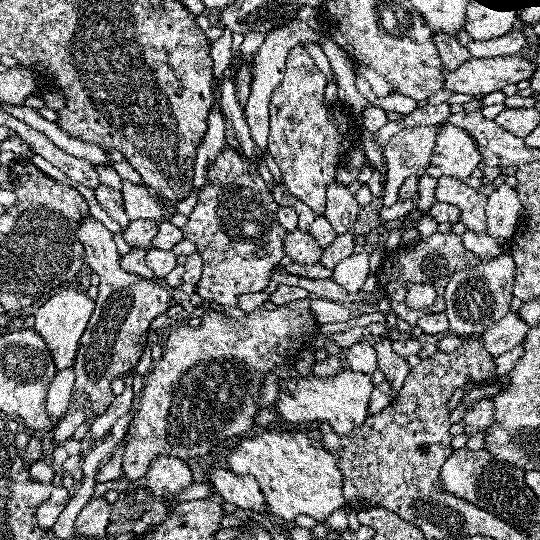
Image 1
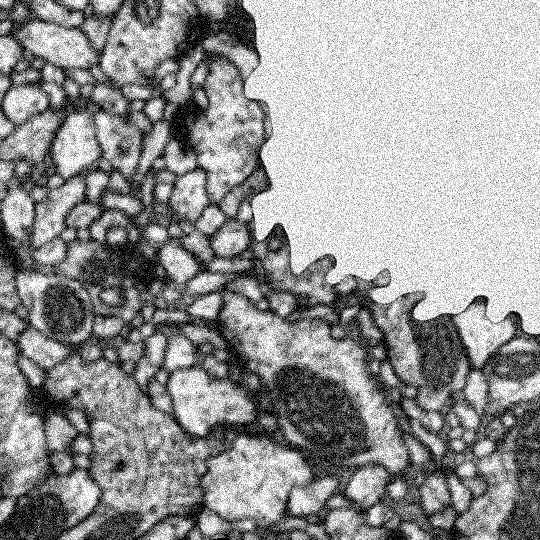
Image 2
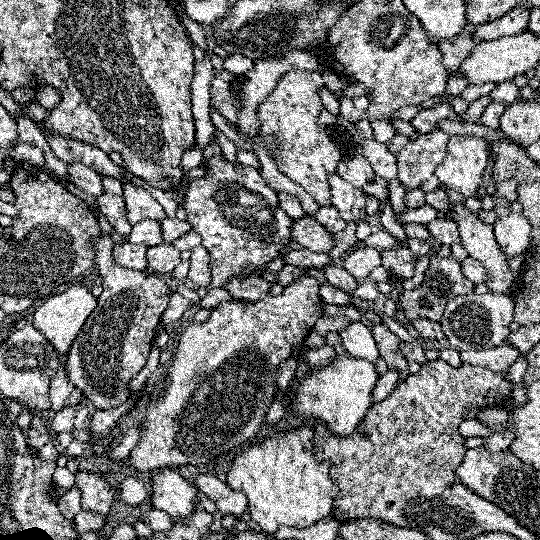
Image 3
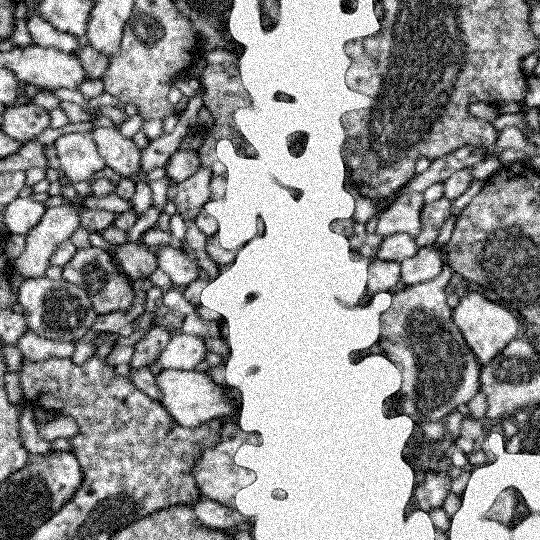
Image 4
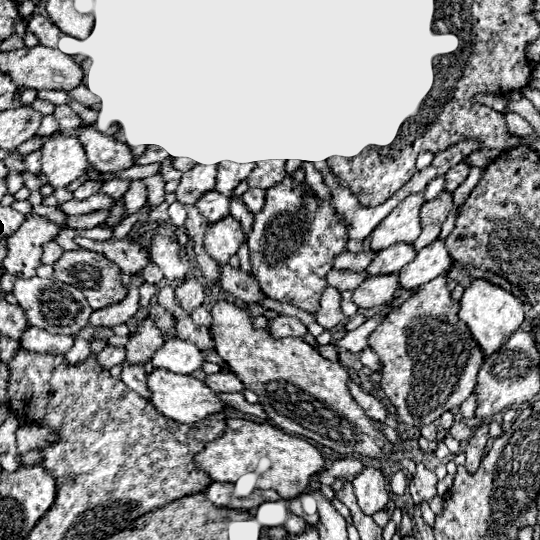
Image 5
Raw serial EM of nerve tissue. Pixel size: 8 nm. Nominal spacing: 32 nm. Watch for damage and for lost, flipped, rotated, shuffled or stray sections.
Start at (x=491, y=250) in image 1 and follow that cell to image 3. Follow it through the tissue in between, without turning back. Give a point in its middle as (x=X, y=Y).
(x=474, y=271)

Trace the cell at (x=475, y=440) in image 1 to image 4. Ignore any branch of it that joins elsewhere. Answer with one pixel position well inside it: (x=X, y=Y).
(x=28, y=437)

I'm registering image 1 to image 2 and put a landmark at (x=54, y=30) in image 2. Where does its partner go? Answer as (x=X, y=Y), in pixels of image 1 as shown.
(x=502, y=63)

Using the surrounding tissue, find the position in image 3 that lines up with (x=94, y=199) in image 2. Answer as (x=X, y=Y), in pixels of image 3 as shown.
(x=437, y=217)

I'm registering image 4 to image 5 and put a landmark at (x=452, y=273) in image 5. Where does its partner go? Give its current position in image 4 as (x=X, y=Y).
(x=448, y=278)

